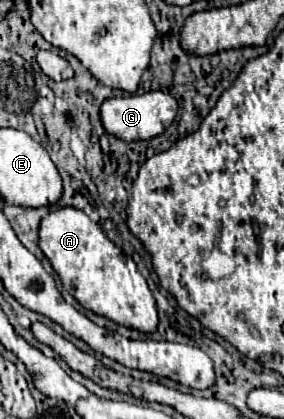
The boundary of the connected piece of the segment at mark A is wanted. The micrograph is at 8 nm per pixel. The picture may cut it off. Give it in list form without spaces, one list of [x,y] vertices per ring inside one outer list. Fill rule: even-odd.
[[[58,209],[48,213],[40,225],[38,245],[58,273],[64,289],[82,307],[128,329],[142,333],[156,331],[158,311],[146,279],[136,269],[132,257],[122,253],[86,213],[80,209]]]

